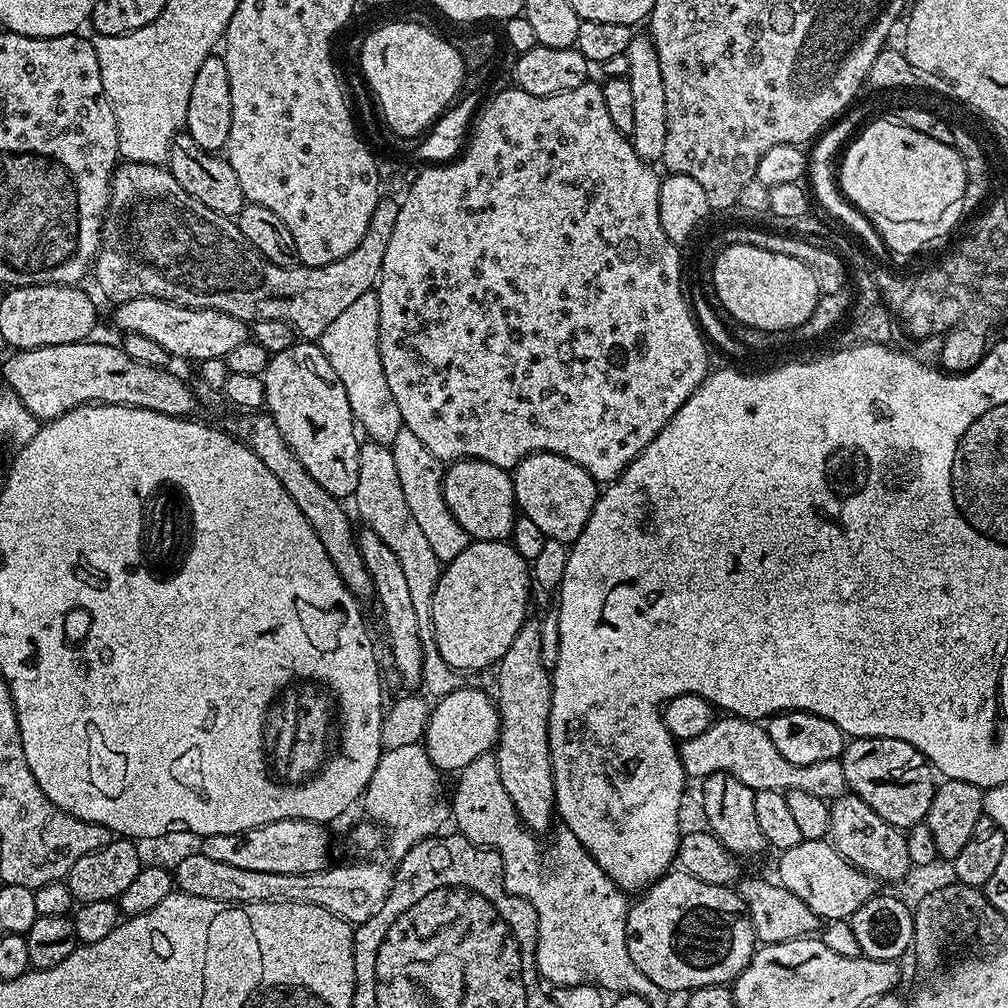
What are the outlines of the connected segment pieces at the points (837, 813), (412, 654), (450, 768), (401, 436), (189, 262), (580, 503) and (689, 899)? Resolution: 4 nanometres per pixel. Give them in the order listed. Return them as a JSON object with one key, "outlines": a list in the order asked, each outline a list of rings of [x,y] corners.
{"outlines":[[[[845,794],[831,801],[828,831],[831,843],[836,845],[836,851],[877,882],[900,880],[912,868],[910,854],[906,850],[905,833],[890,826],[890,822],[878,818],[878,814],[874,814],[874,810],[870,810],[862,798]]],[[[370,526],[359,529],[356,541],[362,554],[362,562],[366,562],[366,570],[370,570],[370,578],[376,591],[375,603],[380,603],[380,616],[384,619],[384,630],[388,634],[388,652],[392,655],[392,664],[396,667],[396,676],[405,684],[405,689],[416,690],[423,682],[423,652],[421,635],[418,634],[417,615],[413,601],[410,599],[409,583],[406,582],[405,571],[398,562],[398,555],[383,542]]],[[[461,686],[439,697],[428,714],[428,725],[422,741],[429,760],[441,773],[459,773],[474,758],[492,752],[500,739],[500,710],[495,699],[480,688]]],[[[405,427],[398,430],[390,449],[394,456],[395,469],[398,470],[403,497],[406,498],[407,505],[410,506],[410,511],[414,514],[419,529],[426,534],[426,539],[430,542],[434,554],[442,562],[458,558],[458,554],[462,554],[462,550],[466,550],[470,537],[466,530],[462,530],[462,526],[458,526],[454,514],[450,512],[450,506],[446,504],[444,468],[441,460],[434,454],[430,454],[430,450],[426,450],[426,446],[422,446],[422,441]]],[[[124,162],[112,174],[112,191],[104,217],[100,250],[94,261],[94,276],[96,272],[101,290],[112,302],[153,296],[187,308],[218,310],[245,322],[277,319],[288,323],[301,337],[319,338],[342,310],[347,310],[357,298],[362,298],[362,294],[375,289],[399,209],[395,199],[382,198],[378,206],[374,206],[374,214],[370,214],[370,226],[366,226],[362,242],[358,242],[346,258],[338,258],[338,262],[330,262],[321,268],[283,268],[248,247],[235,219],[214,214],[210,206],[202,206],[198,198],[186,194],[167,167]]],[[[535,452],[524,461],[517,464],[511,473],[514,494],[516,495],[516,507],[530,522],[535,522],[538,530],[549,540],[557,540],[563,546],[570,546],[582,534],[586,522],[590,522],[590,514],[596,505],[598,495],[598,482],[581,464],[570,462],[558,454],[549,452]]],[[[676,868],[666,872],[643,891],[628,909],[627,950],[638,970],[669,994],[685,993],[702,985],[728,984],[740,976],[757,947],[756,932],[739,893],[721,884],[710,884]]]]}

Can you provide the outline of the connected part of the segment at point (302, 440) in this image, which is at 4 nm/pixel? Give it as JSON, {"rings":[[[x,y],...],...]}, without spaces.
{"rings":[[[295,342],[289,349],[282,350],[281,353],[274,353],[268,357],[262,379],[266,398],[264,403],[268,415],[274,418],[278,430],[286,438],[290,450],[306,466],[310,478],[322,486],[331,496],[337,498],[355,497],[355,488],[358,486],[359,474],[359,454],[361,441],[356,441],[358,437],[358,425],[352,419],[350,402],[346,398],[346,389],[342,387],[342,382],[338,382],[338,374],[334,374],[334,366],[322,354],[319,343],[316,342]]]}

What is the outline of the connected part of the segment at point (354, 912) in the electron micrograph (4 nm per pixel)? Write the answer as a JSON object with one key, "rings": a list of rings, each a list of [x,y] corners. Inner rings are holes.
{"rings":[[[192,850],[174,867],[177,889],[194,898],[210,898],[227,904],[257,904],[258,902],[302,902],[322,906],[353,926],[364,924],[384,905],[392,889],[393,873],[380,862],[375,864],[340,864],[310,874],[270,874],[270,870],[241,870],[223,862],[206,858],[199,850]]]}

